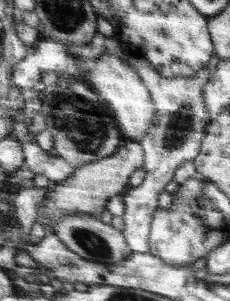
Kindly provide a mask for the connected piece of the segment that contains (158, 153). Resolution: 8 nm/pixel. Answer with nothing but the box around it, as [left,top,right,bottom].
[123,55,212,253]

